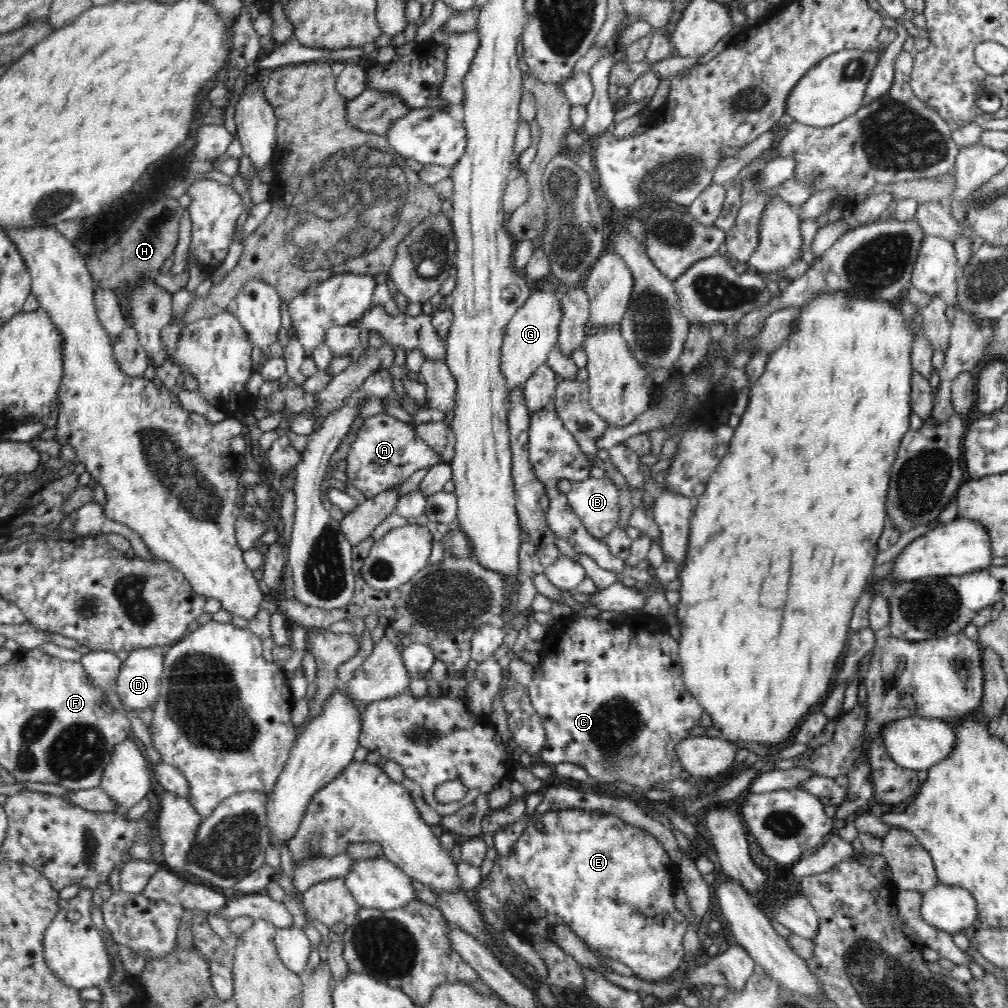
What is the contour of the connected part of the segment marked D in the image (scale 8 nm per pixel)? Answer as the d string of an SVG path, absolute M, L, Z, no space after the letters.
M161 649L134 650L126 656L116 678L120 702L132 712L154 707L159 698L165 652Z

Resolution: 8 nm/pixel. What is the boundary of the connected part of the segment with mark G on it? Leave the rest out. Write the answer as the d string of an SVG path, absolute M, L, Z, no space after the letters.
M538 288L510 319L502 342L500 371L506 379L508 394L516 387L522 387L528 377L541 365L546 363L550 350L559 342L559 326L562 320L560 296L553 289Z

